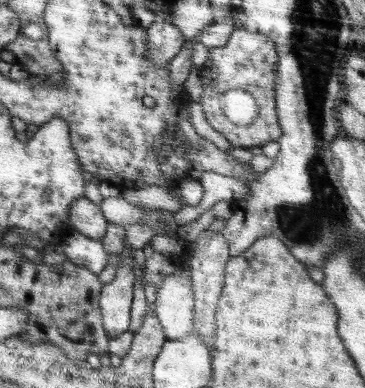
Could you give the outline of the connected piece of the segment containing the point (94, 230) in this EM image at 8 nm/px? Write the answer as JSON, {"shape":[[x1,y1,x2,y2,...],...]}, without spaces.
{"shape":[[85,196,76,199,69,210,70,228,85,234,91,239,104,237,108,221,101,213,99,205,95,205]]}

